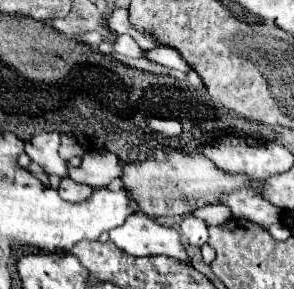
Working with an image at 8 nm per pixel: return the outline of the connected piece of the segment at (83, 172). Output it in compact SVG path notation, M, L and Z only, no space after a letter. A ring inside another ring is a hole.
M106 150L86 152L79 167L66 164L68 178L92 188L102 188L120 176L120 160L116 154Z

